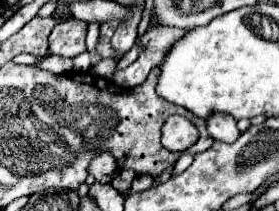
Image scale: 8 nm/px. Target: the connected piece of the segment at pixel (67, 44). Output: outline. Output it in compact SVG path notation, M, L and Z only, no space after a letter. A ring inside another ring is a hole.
M71 16L63 22L57 22L51 36L49 36L49 54L73 58L85 52L85 36L87 36L87 22Z

